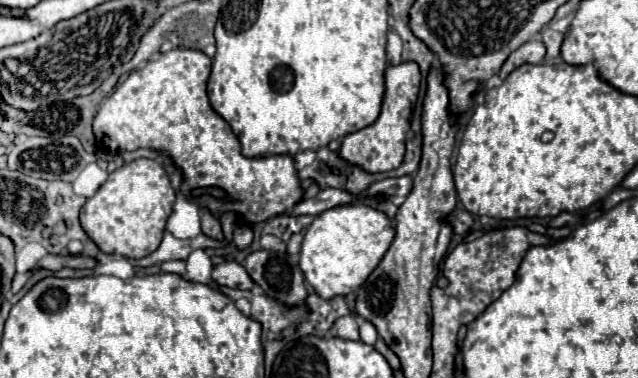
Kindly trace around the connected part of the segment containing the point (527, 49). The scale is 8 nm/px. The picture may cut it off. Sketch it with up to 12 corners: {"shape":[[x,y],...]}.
{"shape":[[526,41],[508,57],[500,77],[508,77],[512,69],[542,63],[544,43]]}

